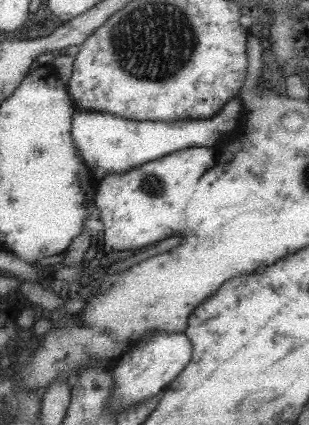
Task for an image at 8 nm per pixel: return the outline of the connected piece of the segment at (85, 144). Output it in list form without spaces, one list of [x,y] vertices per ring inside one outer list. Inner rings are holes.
[[[229,99],[229,103],[225,103],[225,111],[221,111],[221,115],[212,115],[209,119],[165,121],[165,123],[135,121],[123,119],[118,115],[109,115],[107,112],[77,109],[73,114],[72,138],[77,153],[87,163],[92,176],[98,179],[99,183],[104,175],[122,174],[132,167],[188,147],[209,147],[223,131],[233,129],[235,115],[237,121],[241,121],[239,117],[242,117],[242,114],[243,108],[239,105],[239,99],[237,99],[237,107],[235,107],[235,99]]]

